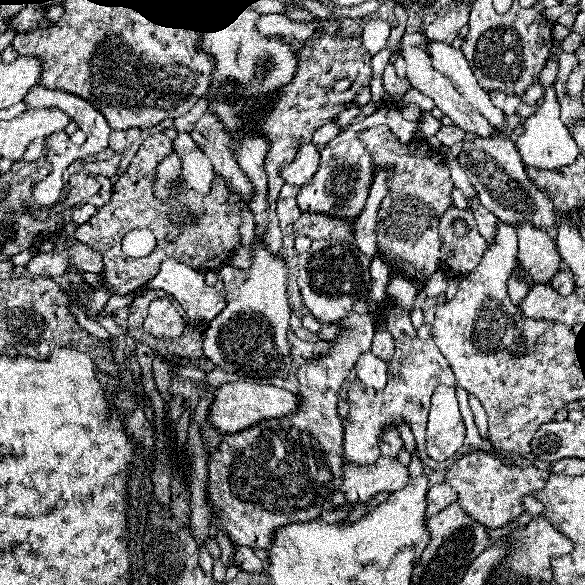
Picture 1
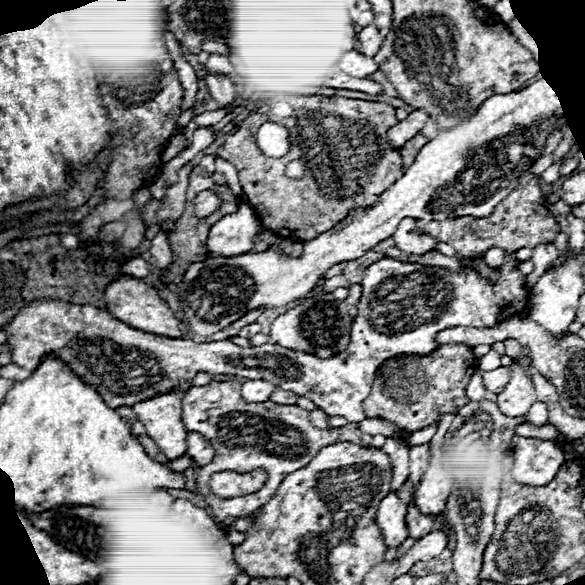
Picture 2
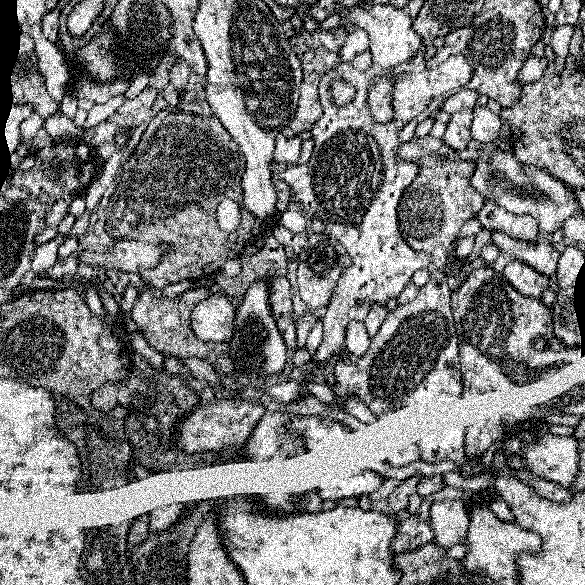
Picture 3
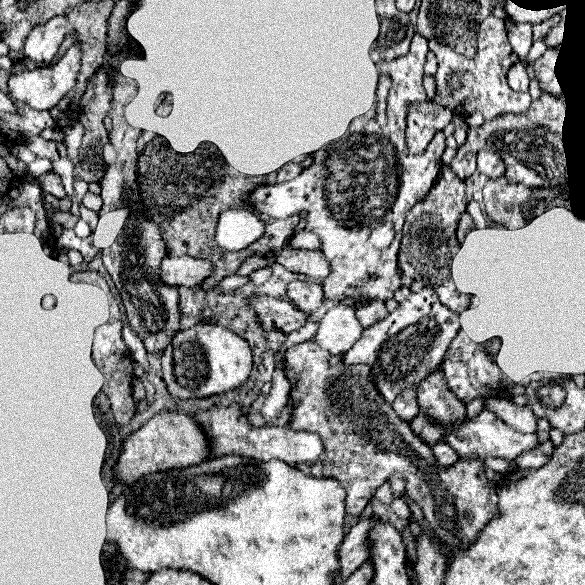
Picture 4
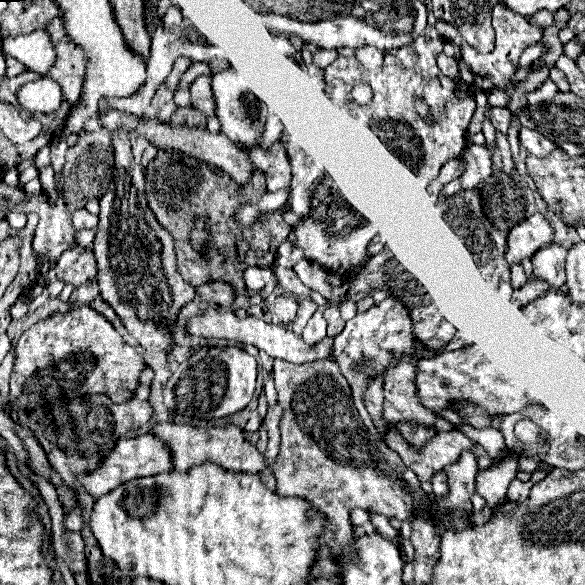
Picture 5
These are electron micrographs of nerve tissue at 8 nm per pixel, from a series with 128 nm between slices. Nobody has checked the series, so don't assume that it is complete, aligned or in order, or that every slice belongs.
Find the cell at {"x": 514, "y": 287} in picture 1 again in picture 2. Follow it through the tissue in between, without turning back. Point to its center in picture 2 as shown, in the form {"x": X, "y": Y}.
{"x": 396, "y": 451}

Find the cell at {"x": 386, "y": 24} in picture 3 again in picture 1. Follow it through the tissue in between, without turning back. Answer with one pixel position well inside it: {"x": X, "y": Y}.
{"x": 450, "y": 60}

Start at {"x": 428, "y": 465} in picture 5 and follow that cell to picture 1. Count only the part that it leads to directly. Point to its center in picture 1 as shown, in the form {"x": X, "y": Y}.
{"x": 559, "y": 440}

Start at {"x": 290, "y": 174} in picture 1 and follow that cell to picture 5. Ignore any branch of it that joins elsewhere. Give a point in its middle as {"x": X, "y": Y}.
{"x": 217, "y": 151}

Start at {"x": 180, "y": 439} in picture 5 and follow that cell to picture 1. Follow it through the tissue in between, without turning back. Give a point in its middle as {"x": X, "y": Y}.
{"x": 389, "y": 475}

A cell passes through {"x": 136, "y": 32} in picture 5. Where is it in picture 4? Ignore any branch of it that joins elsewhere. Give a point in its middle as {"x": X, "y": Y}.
{"x": 132, "y": 248}

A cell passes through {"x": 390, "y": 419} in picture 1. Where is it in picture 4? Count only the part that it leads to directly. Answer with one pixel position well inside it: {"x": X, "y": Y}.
{"x": 410, "y": 344}

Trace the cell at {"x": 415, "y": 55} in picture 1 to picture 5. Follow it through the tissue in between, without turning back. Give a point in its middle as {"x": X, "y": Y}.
{"x": 538, "y": 144}

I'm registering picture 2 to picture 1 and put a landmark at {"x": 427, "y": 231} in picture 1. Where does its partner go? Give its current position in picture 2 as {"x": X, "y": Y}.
{"x": 399, "y": 397}

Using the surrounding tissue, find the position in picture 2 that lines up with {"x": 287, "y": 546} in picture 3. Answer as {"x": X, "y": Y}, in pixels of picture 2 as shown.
{"x": 70, "y": 385}

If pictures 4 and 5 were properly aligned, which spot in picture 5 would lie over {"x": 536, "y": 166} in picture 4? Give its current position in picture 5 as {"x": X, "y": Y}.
{"x": 575, "y": 139}

